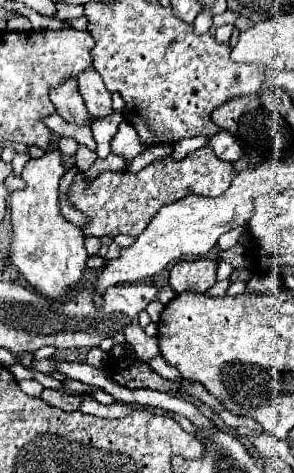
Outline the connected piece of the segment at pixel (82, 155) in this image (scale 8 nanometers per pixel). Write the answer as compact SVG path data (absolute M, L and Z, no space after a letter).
M79 146L79 150L77 150L77 162L75 162L75 166L79 170L87 172L95 164L95 160L97 160L97 154L93 150L89 150L87 146Z

